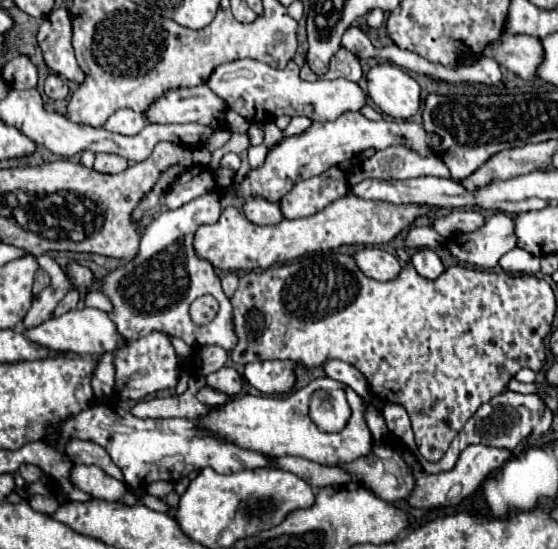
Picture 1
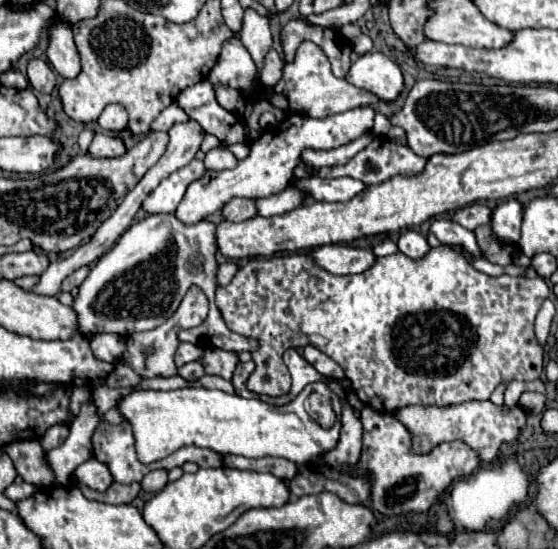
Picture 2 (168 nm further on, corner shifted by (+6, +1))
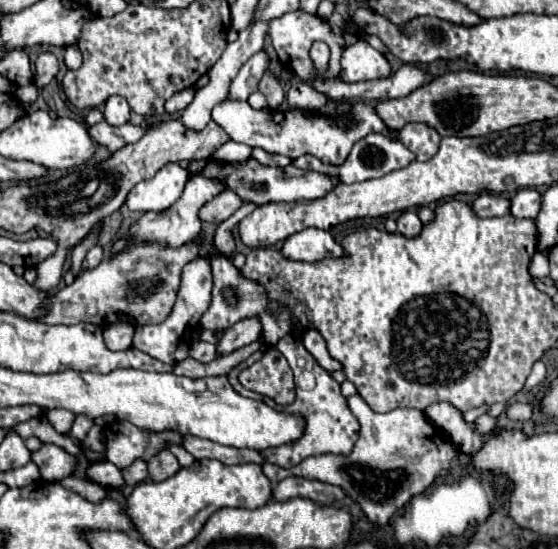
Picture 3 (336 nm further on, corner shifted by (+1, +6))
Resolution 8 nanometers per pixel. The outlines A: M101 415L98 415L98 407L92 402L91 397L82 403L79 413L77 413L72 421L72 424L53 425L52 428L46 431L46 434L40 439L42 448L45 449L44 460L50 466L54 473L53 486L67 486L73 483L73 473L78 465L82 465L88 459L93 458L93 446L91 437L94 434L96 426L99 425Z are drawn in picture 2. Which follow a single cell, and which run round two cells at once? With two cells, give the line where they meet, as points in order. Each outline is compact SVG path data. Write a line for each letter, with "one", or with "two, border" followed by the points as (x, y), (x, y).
A: two, border (69, 426), (65, 439), (57, 446), (45, 451)

